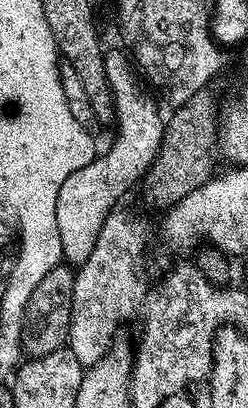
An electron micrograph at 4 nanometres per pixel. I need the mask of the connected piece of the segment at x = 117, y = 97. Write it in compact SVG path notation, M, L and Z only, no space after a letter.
M107 49L104 67L110 82L112 101L115 106L115 125L118 126L112 146L102 157L85 161L74 173L68 174L58 190L55 202L58 236L61 239L63 261L69 267L85 264L98 242L102 223L119 205L118 200L140 179L151 171L152 162L160 152L164 137L165 117L152 98L153 93L135 70L131 57L124 51Z

